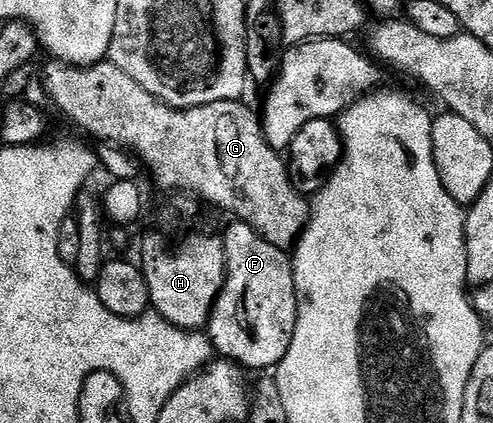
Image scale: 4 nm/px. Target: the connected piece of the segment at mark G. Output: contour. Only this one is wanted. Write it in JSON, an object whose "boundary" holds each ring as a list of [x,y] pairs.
{"boundary":[[[55,58],[47,61],[49,64],[44,68],[44,86],[47,94],[52,98],[57,108],[80,129],[90,134],[92,137],[102,140],[101,143],[109,144],[115,147],[122,147],[129,150],[137,161],[152,175],[152,180],[160,188],[165,188],[169,194],[191,194],[193,197],[203,199],[208,204],[213,204],[216,208],[221,208],[224,212],[229,212],[232,218],[235,218],[241,224],[249,224],[258,234],[262,234],[262,238],[266,238],[266,242],[270,242],[274,246],[285,250],[291,249],[300,236],[304,233],[304,227],[308,224],[308,214],[310,211],[309,201],[303,192],[298,191],[292,185],[292,179],[288,177],[288,166],[285,157],[281,155],[277,149],[270,146],[270,142],[266,142],[264,137],[264,126],[261,117],[251,108],[250,105],[244,104],[243,99],[227,100],[226,102],[210,102],[206,106],[198,106],[197,108],[172,108],[168,104],[164,104],[158,98],[154,98],[154,94],[150,94],[150,90],[145,90],[142,86],[138,86],[126,71],[120,70],[118,66],[111,62],[101,62],[98,64],[64,64]]]}

